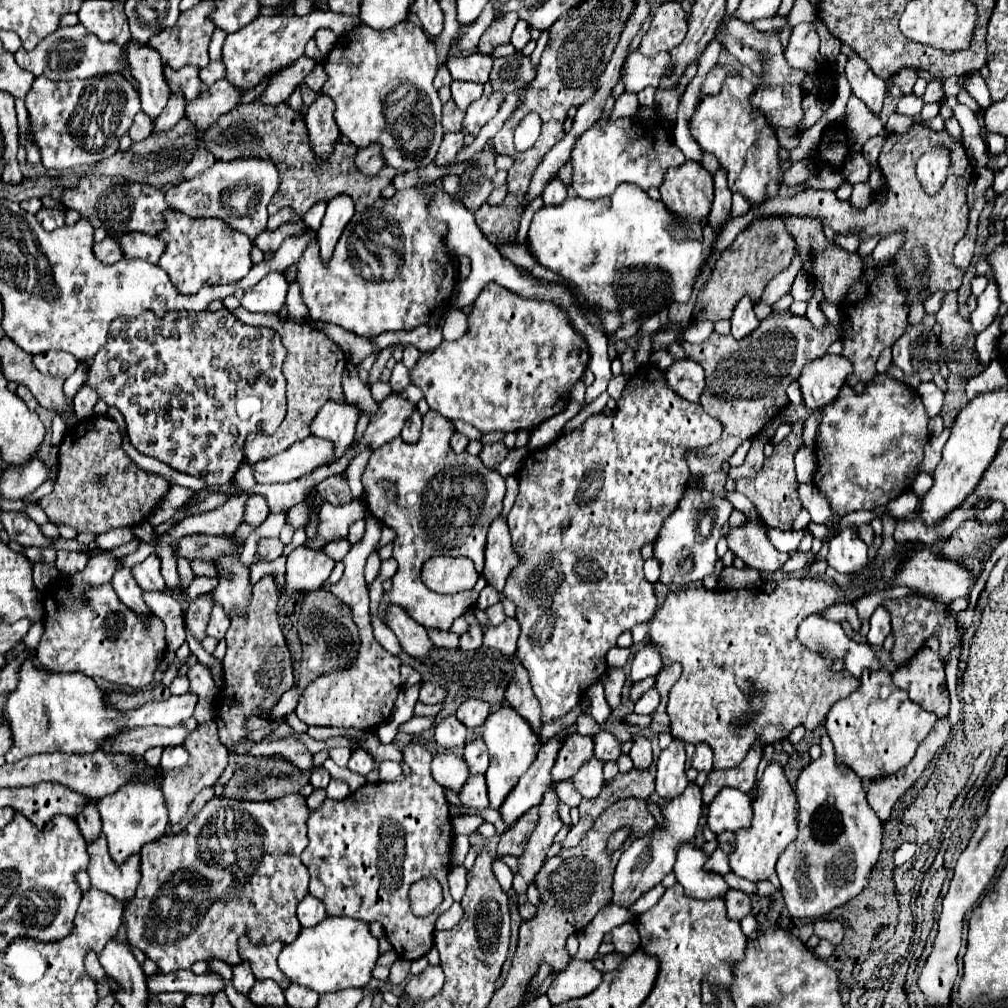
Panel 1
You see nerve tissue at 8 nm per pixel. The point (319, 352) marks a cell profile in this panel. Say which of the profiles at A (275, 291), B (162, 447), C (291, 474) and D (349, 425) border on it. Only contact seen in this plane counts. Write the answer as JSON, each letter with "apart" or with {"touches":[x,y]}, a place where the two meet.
{"A":{"touches":[258,311]},"B":{"touches":[282,374]},"C":{"touches":[282,451]},"D":{"touches":[321,408]}}

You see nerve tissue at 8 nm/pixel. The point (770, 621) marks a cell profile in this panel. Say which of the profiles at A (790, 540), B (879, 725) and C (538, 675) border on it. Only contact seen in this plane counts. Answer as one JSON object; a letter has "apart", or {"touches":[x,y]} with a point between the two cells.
{"A":"apart","B":{"touches":[842,698]},"C":{"touches":[652,615]}}

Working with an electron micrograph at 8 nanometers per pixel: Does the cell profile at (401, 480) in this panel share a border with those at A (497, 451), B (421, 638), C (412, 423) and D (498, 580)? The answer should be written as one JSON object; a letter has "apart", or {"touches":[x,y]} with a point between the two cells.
{"A":{"touches":[484,464]},"B":{"touches":[406,613]},"C":{"touches":[419,436]},"D":{"touches":[484,549]}}

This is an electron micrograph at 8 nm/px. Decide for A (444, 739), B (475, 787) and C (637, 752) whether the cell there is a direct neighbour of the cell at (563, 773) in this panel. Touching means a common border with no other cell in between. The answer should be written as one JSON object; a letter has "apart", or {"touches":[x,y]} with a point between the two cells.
{"A":"apart","B":"apart","C":"apart"}

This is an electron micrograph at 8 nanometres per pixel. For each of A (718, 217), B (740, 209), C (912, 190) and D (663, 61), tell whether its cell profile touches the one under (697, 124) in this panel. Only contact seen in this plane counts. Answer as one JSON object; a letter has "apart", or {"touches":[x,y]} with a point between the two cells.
{"A":{"touches":[727,178]},"B":{"touches":[744,197]},"C":{"touches":[760,203]},"D":"apart"}

